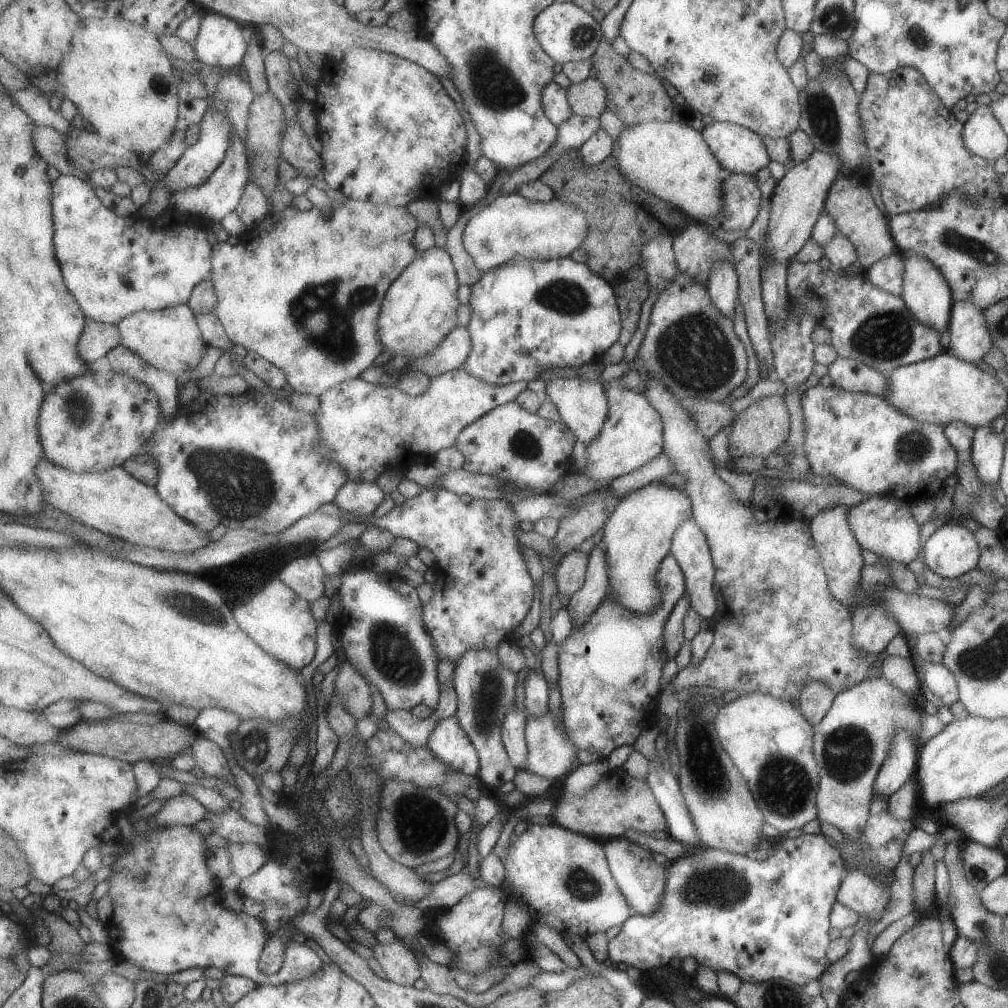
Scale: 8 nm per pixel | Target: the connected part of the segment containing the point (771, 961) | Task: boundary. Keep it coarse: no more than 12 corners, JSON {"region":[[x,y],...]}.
{"region":[[822,833],[702,846],[609,957],[804,987],[847,864]]}

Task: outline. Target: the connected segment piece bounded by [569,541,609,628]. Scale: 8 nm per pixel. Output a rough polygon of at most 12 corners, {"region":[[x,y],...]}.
{"region":[[604,541],[590,548],[586,586],[569,605],[575,628],[609,592]]}

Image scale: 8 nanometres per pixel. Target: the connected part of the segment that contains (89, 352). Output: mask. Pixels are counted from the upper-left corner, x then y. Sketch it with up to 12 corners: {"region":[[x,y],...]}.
{"region":[[91,319],[79,342],[88,364],[123,344],[119,325]]}

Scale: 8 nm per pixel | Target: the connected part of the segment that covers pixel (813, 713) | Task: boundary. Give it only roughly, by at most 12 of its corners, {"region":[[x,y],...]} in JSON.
{"region":[[809,681],[799,696],[800,712],[820,724],[835,692],[822,681]]}

